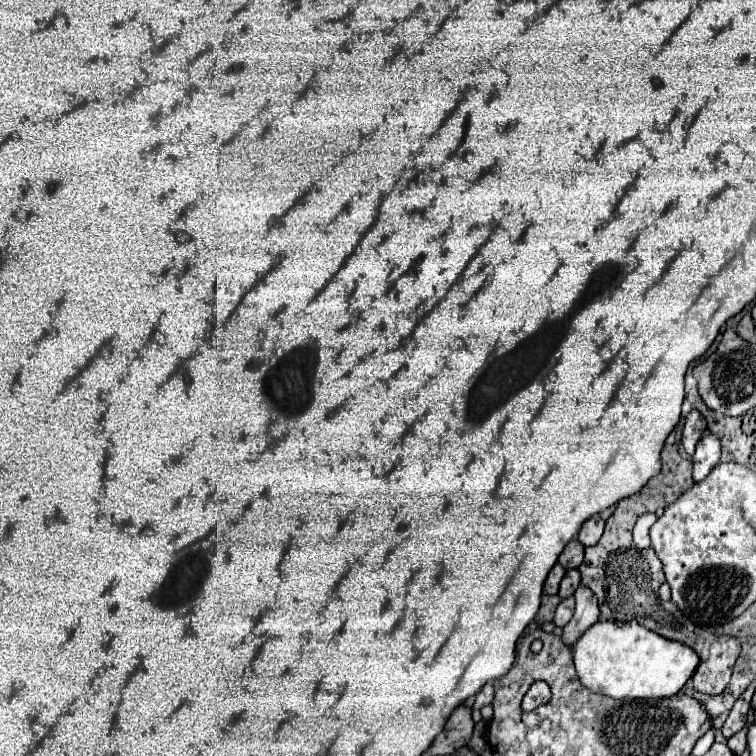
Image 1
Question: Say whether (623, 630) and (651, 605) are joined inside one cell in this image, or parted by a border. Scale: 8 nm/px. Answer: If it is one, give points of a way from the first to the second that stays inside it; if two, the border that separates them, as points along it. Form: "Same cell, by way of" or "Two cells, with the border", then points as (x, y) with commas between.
Two cells, with the border (609, 620), (636, 621), (639, 625), (655, 631), (655, 633), (667, 639), (679, 641), (679, 643), (684, 643), (688, 646)

